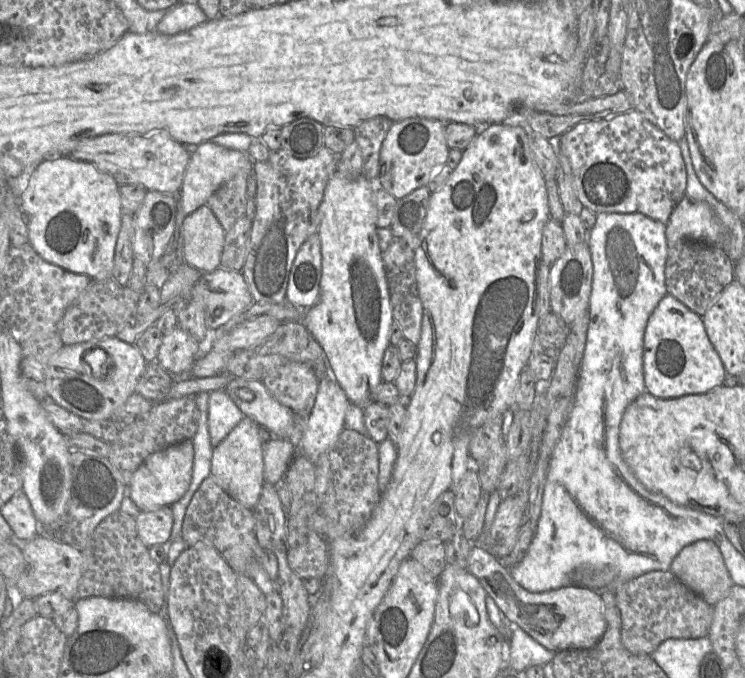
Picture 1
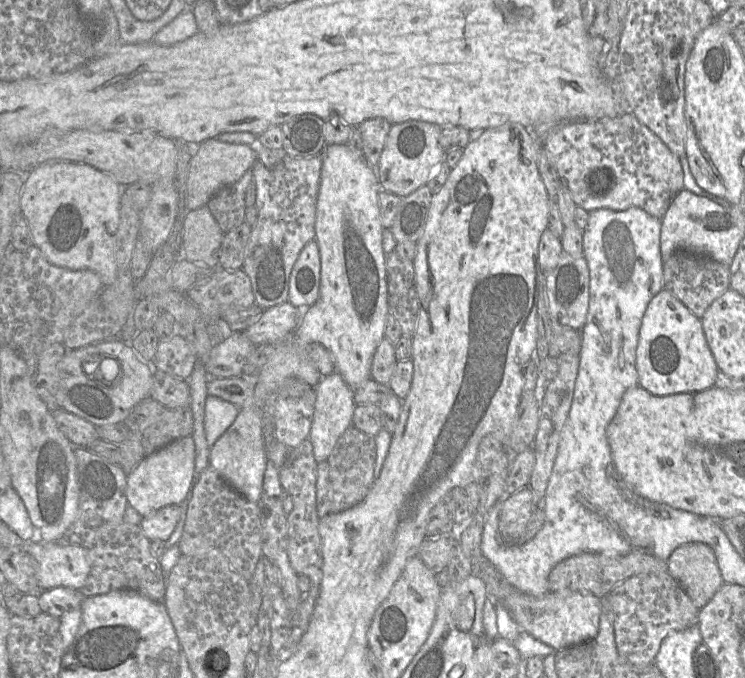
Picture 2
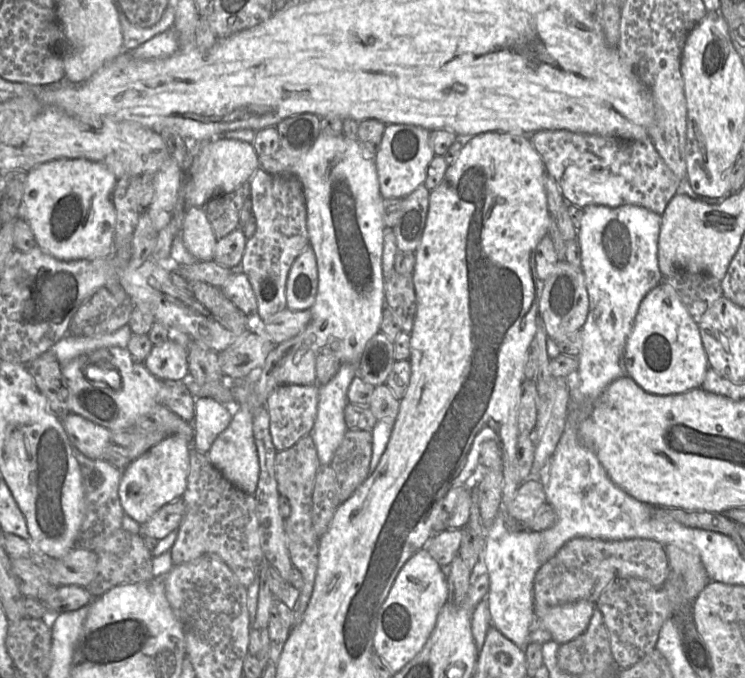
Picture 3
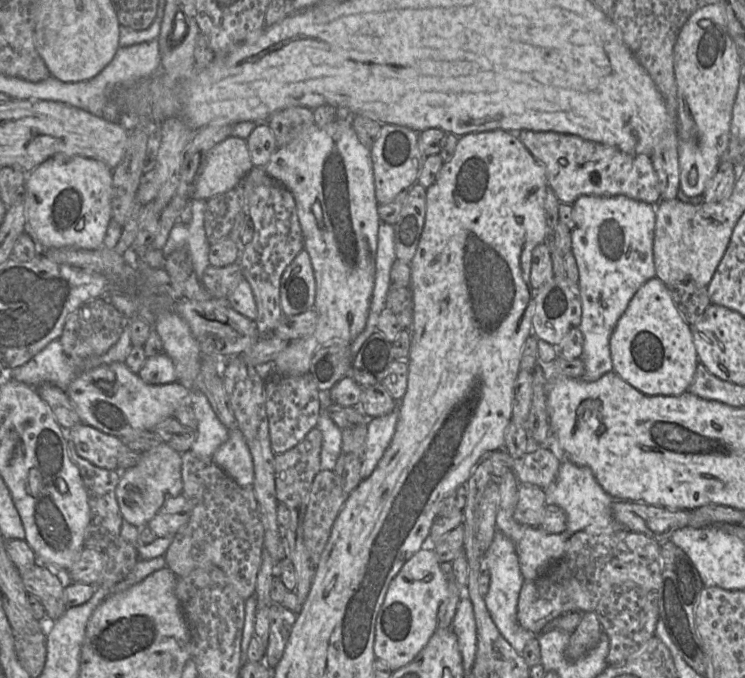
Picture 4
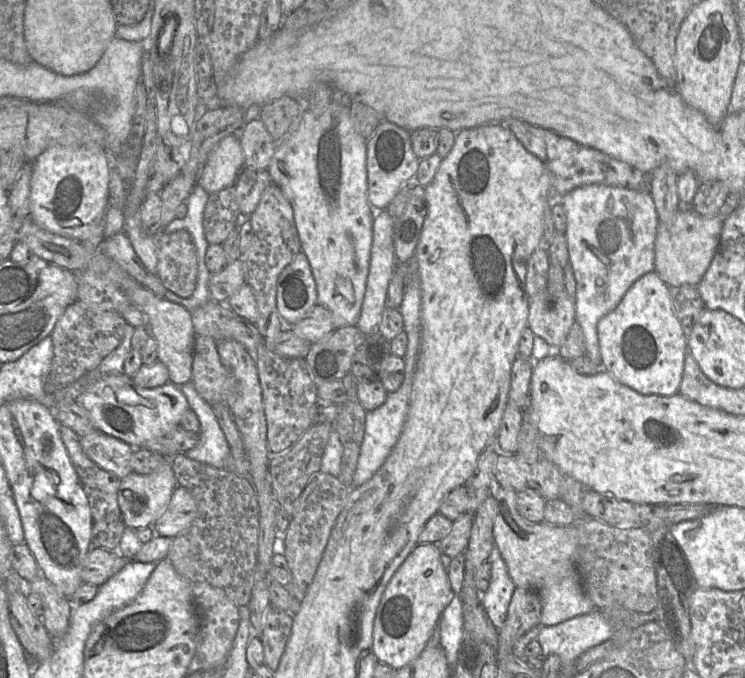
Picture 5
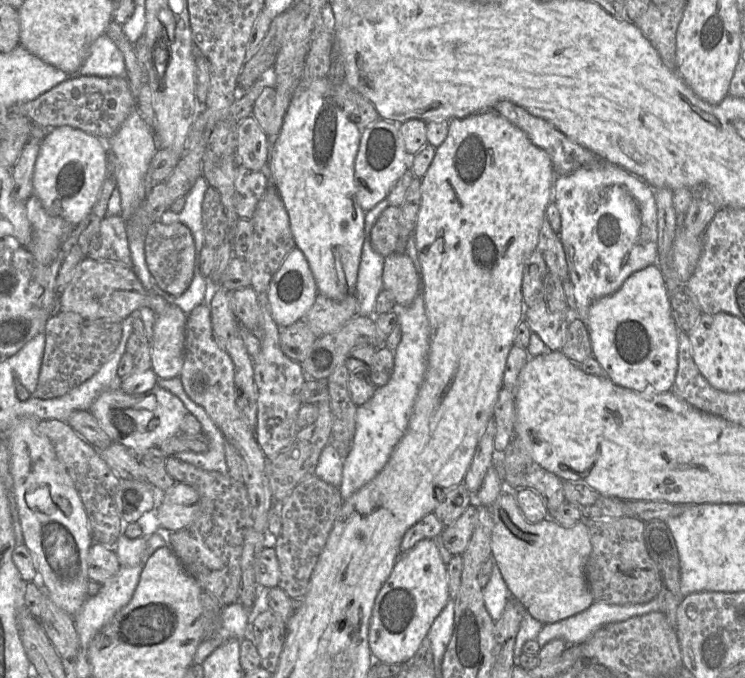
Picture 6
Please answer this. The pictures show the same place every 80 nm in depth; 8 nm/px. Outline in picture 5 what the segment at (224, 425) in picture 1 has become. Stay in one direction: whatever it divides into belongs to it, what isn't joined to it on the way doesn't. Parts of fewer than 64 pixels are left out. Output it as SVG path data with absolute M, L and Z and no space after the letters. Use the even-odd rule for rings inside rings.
M189 382L178 386L187 398L190 410L200 422L198 445L184 452L192 460L211 465L218 469L227 467L230 449L225 435L214 415L212 405L208 404Z

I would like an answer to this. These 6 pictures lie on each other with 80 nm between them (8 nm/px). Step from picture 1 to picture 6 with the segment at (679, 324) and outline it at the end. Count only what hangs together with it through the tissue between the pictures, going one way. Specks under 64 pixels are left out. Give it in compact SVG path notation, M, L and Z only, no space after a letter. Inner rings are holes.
M657 264L632 273L614 294L595 301L586 325L592 355L611 382L637 392L671 392L678 369L678 326Z

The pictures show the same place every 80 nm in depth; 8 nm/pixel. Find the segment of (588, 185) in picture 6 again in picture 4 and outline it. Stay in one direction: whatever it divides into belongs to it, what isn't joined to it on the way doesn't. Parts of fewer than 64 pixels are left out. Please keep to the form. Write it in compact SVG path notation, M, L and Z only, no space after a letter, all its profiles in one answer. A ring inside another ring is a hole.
M583 195L572 206L575 226L571 230L571 252L579 270L578 285L582 303L582 318L578 328L583 335L583 352L580 357L585 368L582 377L574 379L594 382L613 372L609 346L612 331L636 291L646 281L656 277L653 253L656 206L623 195L602 197Z

